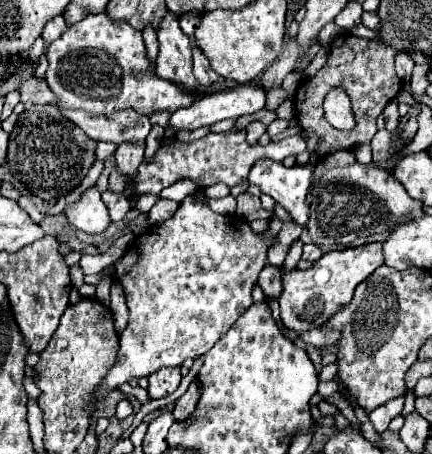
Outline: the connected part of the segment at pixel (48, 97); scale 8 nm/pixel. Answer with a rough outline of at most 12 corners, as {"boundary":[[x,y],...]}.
{"boundary":[[33,74],[21,82],[21,102],[53,104],[59,102],[45,80]]}

